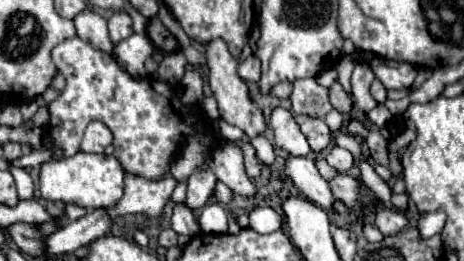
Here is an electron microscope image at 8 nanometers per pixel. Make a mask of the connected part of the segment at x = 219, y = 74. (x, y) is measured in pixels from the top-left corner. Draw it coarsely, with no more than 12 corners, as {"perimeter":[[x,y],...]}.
{"perimeter":[[224,40],[206,44],[208,84],[222,120],[250,138],[266,128]]}

